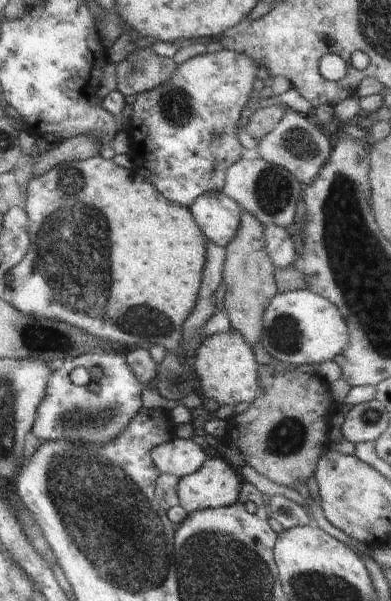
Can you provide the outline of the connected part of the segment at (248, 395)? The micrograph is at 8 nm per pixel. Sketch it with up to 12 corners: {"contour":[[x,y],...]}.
{"contour":[[236,330],[195,351],[200,393],[220,406],[258,393],[253,347]]}

